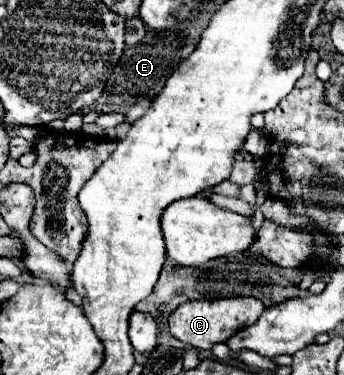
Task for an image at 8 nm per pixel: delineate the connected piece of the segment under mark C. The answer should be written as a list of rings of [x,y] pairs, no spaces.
[[[232,296],[232,298],[216,298],[216,300],[188,300],[180,304],[170,316],[168,316],[168,328],[172,336],[176,336],[180,342],[196,348],[212,348],[216,342],[228,340],[232,334],[236,334],[240,328],[254,324],[260,314],[264,312],[264,304],[258,298],[252,296]]]

